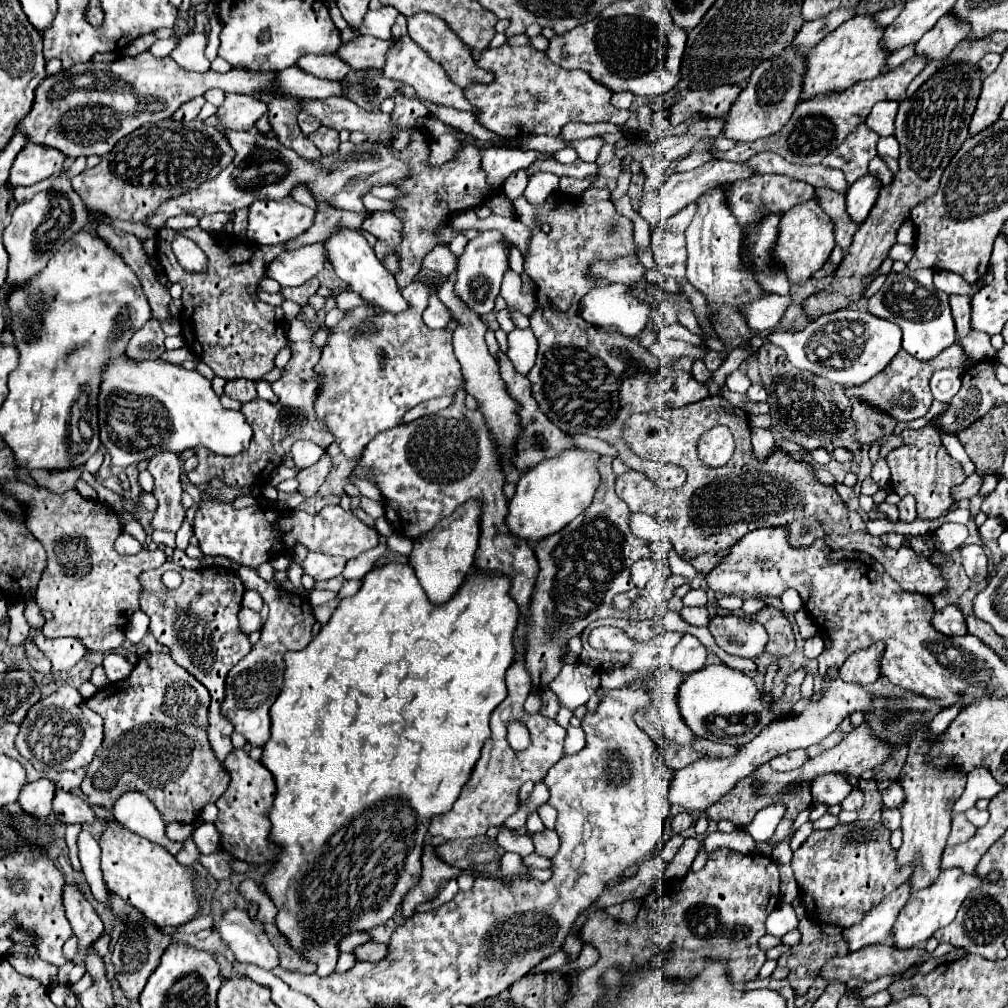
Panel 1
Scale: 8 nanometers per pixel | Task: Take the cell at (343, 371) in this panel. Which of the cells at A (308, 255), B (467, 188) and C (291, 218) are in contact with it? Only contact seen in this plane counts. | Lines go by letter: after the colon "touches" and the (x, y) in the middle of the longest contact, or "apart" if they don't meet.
A: apart
B: touches (410, 283)
C: apart

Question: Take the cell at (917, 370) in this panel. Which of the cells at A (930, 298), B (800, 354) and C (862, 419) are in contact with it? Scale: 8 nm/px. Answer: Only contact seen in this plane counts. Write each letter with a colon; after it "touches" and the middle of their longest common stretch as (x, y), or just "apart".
A: touches (928, 360)
B: touches (876, 374)
C: touches (876, 407)

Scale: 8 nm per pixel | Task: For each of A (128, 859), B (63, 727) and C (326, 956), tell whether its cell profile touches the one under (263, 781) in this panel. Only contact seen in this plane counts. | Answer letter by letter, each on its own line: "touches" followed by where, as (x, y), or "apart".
A: apart
B: apart
C: touches (270, 810)

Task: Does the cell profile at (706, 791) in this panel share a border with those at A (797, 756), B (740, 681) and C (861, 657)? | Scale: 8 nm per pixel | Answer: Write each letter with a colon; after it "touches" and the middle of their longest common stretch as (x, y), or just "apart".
A: touches (786, 752)
B: touches (757, 733)
C: touches (847, 682)

